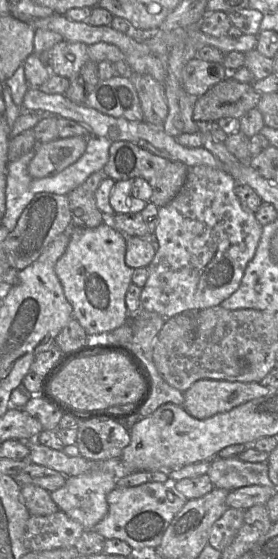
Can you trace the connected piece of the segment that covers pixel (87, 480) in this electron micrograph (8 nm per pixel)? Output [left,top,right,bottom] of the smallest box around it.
[50,472,117,530]

